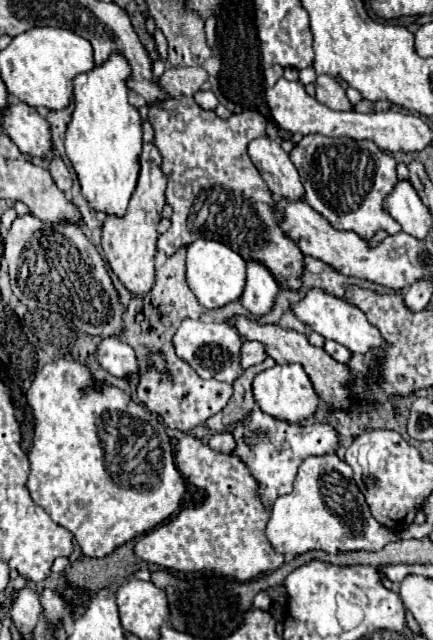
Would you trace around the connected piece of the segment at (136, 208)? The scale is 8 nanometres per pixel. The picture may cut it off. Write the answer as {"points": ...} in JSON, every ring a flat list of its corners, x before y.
{"points":[[154,144,142,146,140,156,140,178,138,186,130,198,128,212,124,216,108,214,102,224,102,250,104,258,110,264,112,272,124,282,124,286,136,296,144,296,150,292,154,284,154,254,156,254,156,238,158,238,158,224,162,220,162,208,166,204,166,176,160,168,162,158]]}

